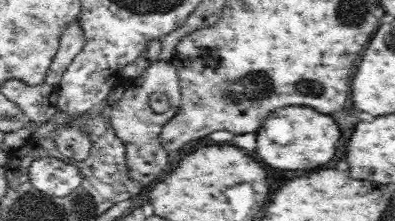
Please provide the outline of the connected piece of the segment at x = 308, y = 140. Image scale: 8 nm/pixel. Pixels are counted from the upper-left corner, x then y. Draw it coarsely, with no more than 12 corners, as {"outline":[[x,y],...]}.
{"outline":[[314,108],[272,112],[256,154],[272,168],[332,160],[340,128]]}

